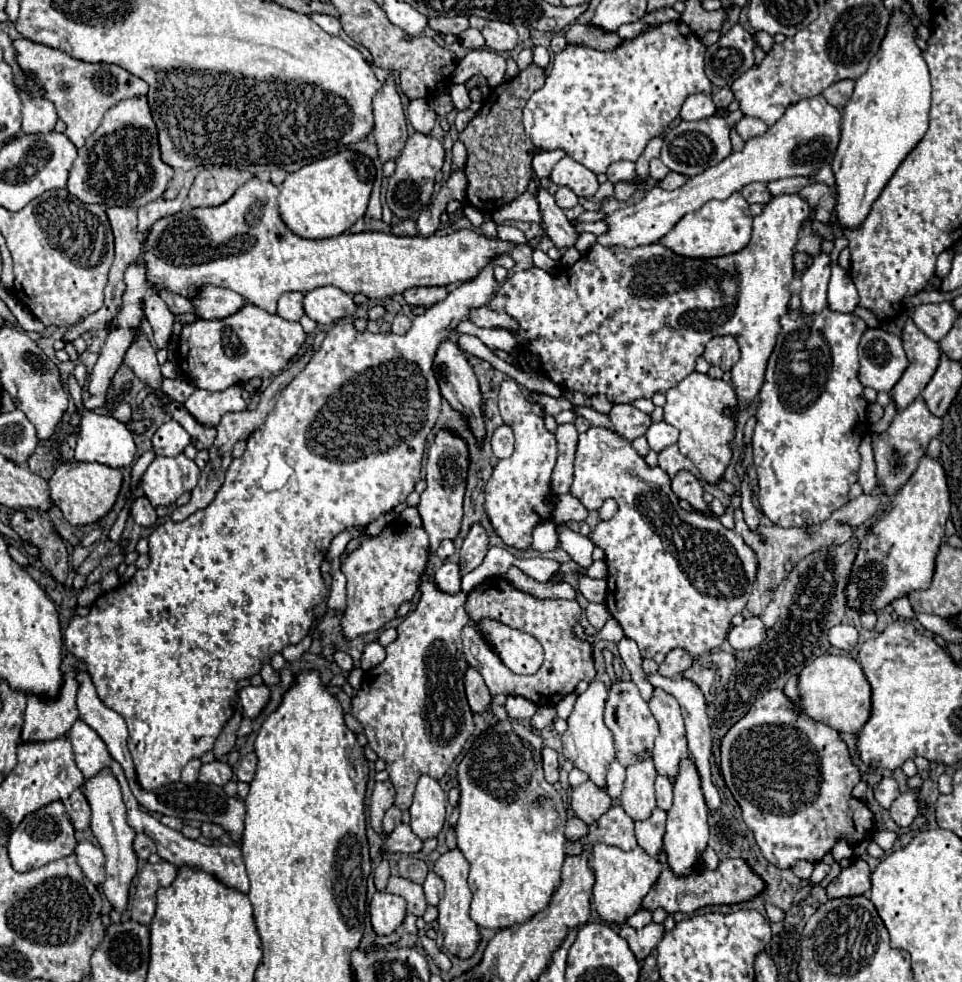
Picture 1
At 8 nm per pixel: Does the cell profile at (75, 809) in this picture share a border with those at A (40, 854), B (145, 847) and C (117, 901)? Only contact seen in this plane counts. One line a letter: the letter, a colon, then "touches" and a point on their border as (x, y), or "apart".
A: touches (68, 816)
B: apart
C: touches (89, 806)

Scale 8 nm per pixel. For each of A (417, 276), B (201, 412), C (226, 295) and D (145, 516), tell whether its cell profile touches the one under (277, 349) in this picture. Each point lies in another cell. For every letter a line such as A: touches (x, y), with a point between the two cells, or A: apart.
A: touches (261, 308)
B: touches (220, 390)
C: touches (226, 316)
D: apart

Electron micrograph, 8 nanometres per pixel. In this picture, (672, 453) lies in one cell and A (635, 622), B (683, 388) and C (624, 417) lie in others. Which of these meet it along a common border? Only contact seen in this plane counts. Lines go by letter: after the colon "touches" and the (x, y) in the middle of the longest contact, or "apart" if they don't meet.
A: touches (664, 471)
B: touches (691, 461)
C: apart

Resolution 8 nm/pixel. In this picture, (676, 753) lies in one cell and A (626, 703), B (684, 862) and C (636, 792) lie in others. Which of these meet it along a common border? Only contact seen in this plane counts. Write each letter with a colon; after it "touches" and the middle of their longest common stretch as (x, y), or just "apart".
A: touches (658, 728)
B: touches (678, 768)
C: touches (654, 766)

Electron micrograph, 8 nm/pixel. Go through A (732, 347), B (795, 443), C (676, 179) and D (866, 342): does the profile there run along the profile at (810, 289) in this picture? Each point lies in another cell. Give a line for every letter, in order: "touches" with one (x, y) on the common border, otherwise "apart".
A: apart
B: touches (812, 314)
C: apart
D: apart

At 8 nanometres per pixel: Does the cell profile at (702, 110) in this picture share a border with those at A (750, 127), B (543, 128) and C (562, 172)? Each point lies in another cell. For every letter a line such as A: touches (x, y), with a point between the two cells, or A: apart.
A: apart
B: touches (688, 96)
C: apart

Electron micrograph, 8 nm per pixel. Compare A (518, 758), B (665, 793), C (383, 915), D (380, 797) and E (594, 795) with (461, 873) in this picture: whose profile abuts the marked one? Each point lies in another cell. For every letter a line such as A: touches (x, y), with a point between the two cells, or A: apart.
A: touches (468, 886)
B: apart
C: apart
D: apart
E: apart

